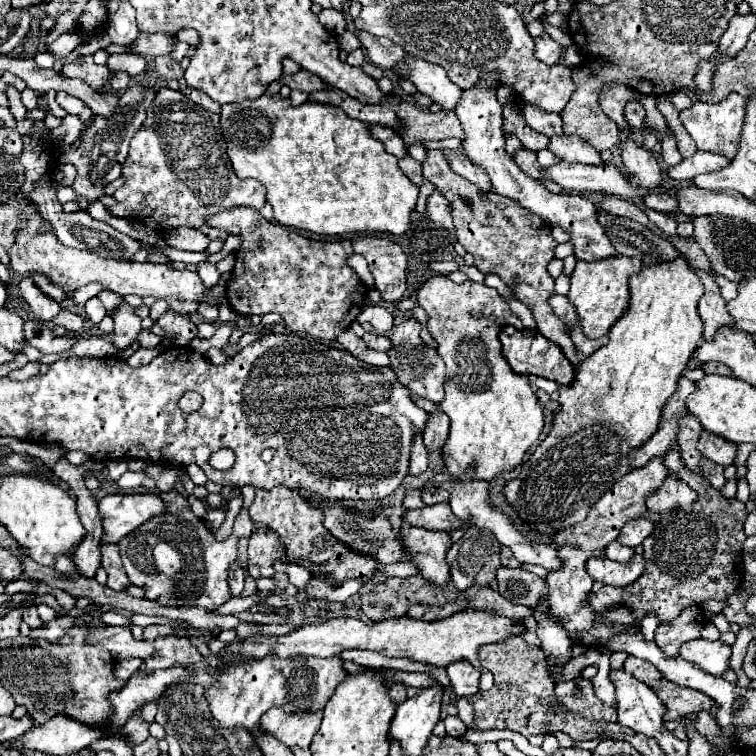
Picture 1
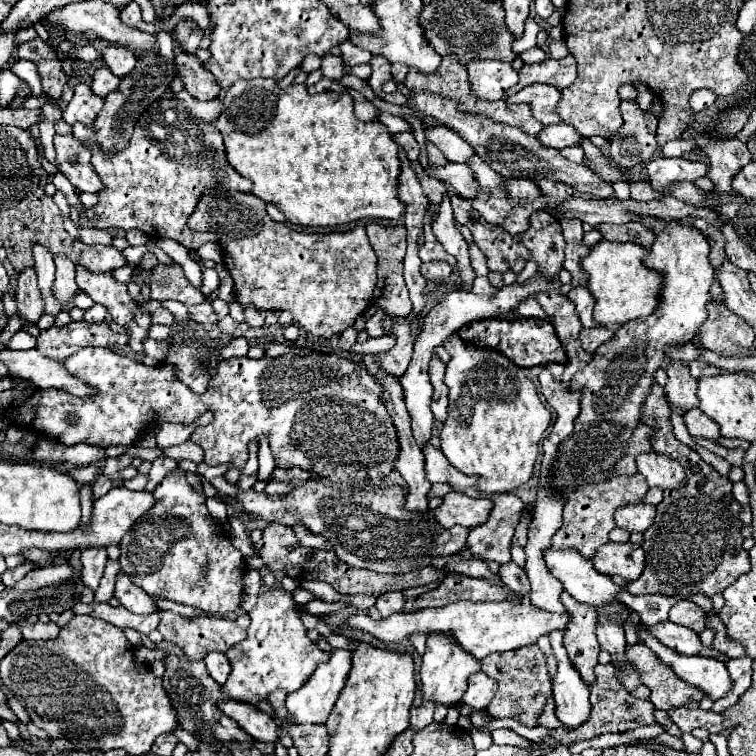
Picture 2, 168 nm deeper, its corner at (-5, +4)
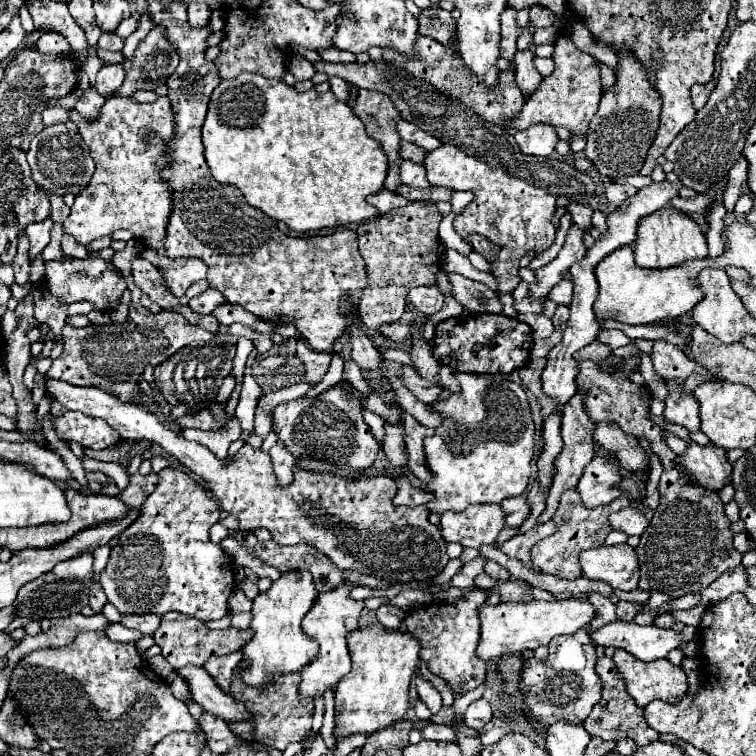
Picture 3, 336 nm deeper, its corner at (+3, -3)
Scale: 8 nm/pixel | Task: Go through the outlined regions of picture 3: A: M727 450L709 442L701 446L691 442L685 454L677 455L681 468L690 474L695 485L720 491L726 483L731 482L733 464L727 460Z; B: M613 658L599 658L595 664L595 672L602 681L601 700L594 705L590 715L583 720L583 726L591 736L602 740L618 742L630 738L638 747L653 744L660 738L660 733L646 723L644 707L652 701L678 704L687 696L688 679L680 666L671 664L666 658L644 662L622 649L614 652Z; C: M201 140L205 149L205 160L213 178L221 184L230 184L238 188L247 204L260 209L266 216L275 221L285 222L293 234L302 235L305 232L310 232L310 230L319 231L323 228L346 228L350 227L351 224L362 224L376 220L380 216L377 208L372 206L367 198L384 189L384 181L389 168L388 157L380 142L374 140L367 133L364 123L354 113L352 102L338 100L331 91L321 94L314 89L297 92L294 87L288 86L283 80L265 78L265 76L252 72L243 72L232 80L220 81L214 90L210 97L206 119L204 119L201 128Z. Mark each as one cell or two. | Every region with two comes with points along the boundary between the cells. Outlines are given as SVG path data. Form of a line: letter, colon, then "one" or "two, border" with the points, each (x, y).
A: one
B: two, border (611, 658), (621, 676), (625, 691), (642, 709)
C: one

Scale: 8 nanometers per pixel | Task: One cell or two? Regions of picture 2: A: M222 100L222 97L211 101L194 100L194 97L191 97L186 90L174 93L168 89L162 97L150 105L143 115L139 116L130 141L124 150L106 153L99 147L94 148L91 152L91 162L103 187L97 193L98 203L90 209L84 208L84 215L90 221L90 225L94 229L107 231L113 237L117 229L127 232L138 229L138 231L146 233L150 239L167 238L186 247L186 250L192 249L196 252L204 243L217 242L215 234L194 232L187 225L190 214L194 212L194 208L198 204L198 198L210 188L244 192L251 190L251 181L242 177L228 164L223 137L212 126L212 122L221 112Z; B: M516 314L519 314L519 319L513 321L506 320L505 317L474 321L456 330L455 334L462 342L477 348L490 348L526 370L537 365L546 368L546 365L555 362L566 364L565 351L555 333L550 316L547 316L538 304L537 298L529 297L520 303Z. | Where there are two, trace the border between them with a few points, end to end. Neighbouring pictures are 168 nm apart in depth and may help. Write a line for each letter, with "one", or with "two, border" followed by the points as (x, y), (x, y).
A: one
B: two, border (519, 318), (538, 317), (549, 320)

